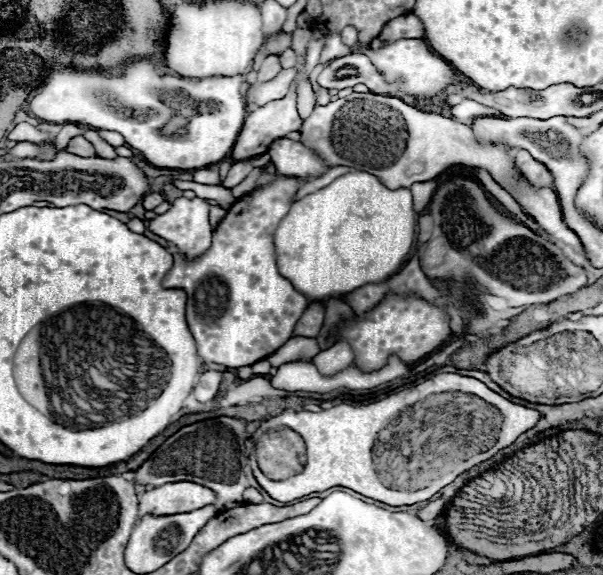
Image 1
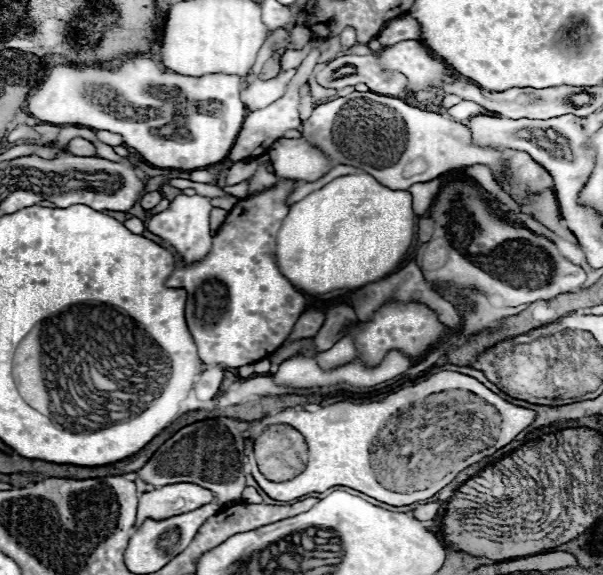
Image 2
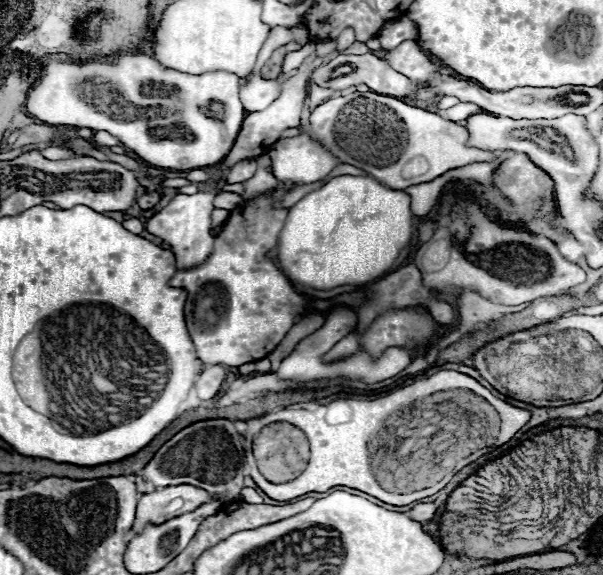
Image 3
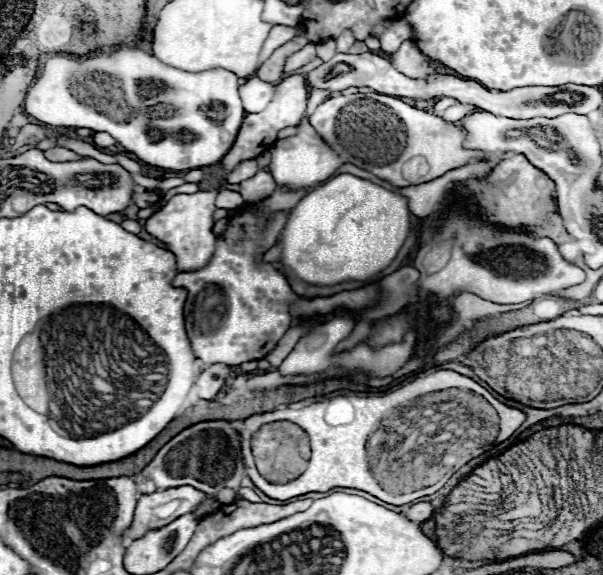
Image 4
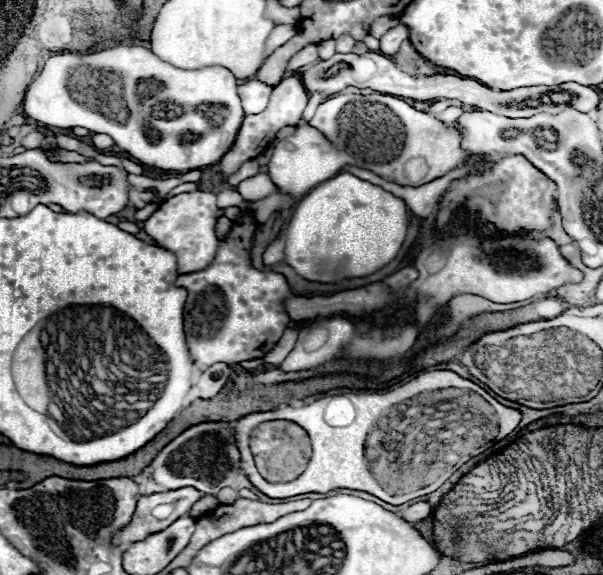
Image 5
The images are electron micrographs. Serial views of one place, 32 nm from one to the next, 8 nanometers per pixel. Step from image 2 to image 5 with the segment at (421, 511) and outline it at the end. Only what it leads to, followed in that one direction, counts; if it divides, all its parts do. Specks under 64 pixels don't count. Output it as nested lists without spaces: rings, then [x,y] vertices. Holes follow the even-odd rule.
[[[420,498],[420,502],[416,502],[416,504],[412,504],[410,508],[402,510],[402,512],[400,512],[400,518],[404,518],[406,522],[418,522],[418,520],[428,518],[432,510],[434,510],[434,506],[430,506],[428,502],[422,502],[422,498]]]

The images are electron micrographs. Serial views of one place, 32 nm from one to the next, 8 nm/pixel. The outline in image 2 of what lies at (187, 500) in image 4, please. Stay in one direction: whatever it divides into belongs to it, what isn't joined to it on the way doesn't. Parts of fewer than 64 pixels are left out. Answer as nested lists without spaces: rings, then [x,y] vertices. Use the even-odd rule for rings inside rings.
[[[168,484],[154,492],[144,492],[138,502],[138,518],[134,528],[140,528],[144,520],[166,520],[178,514],[192,512],[204,504],[214,502],[214,494],[196,484]]]

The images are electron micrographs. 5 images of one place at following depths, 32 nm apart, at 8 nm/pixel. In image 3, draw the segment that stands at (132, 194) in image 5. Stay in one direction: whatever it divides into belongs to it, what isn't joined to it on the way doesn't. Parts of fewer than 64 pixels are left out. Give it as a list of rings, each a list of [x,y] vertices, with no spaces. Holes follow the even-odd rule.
[[[142,192],[142,194],[138,194],[138,206],[142,208],[142,210],[148,210],[148,208],[152,208],[154,204],[158,204],[158,200],[160,200],[160,194],[158,192]]]

